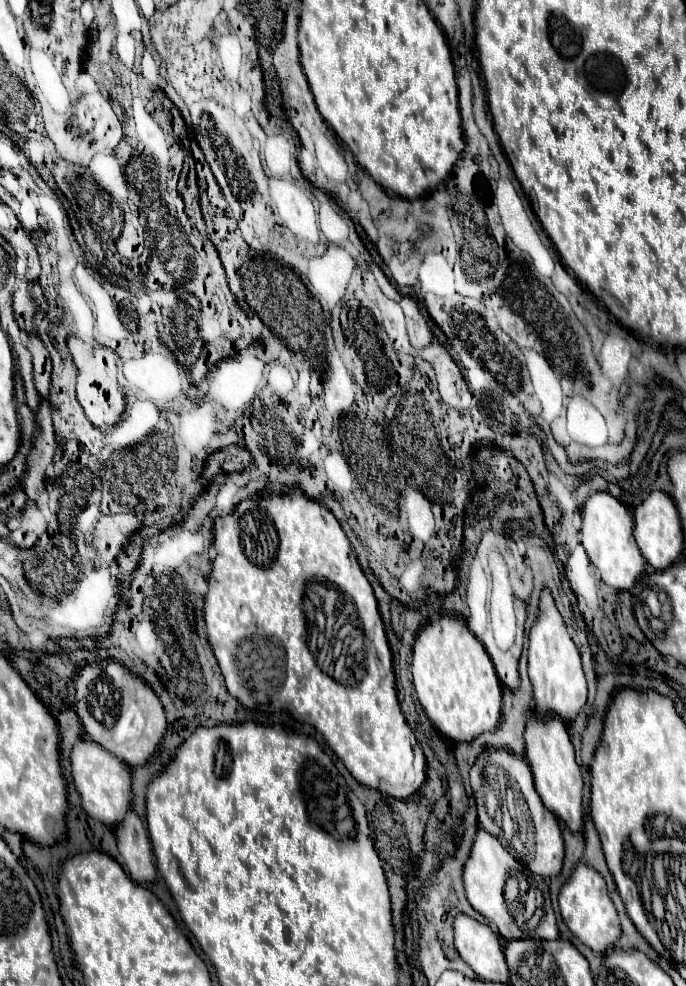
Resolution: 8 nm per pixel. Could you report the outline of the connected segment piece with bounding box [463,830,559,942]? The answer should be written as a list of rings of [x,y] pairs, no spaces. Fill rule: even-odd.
[[[479,830],[471,848],[467,866],[463,868],[463,882],[469,904],[489,922],[493,922],[501,938],[509,940],[557,940],[559,930],[549,900],[549,888],[543,878],[525,870],[497,838],[491,838],[485,830]]]

